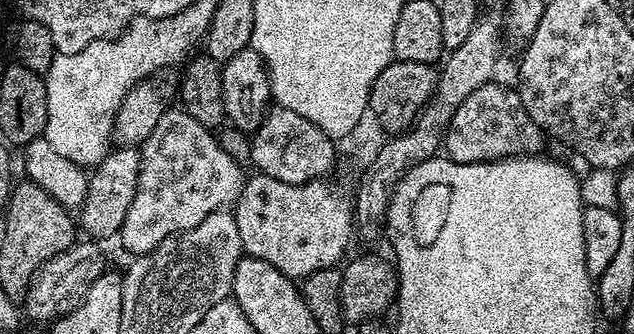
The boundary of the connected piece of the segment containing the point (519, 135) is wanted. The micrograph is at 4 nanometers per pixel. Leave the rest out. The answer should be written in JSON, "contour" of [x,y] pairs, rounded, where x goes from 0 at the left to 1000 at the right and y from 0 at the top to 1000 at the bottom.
{"contour":[[[774,243],[751,266],[730,302],[710,353],[710,374],[700,395],[700,452],[721,488],[776,488],[781,476],[801,476],[814,464],[847,464],[856,449],[858,398],[838,362],[815,269],[790,260],[785,243]]]}

